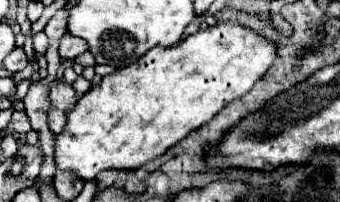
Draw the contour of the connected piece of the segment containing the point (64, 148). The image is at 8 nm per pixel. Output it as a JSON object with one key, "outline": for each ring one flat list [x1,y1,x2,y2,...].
{"outline":[[232,23,200,29,174,47,150,49,136,63,102,77,102,83,92,87,74,109,68,111,66,127,56,135,54,163,60,171,72,171,82,181,96,181,98,173,106,169,138,169,160,157,190,131,208,123,228,101,248,93,248,89,264,77,272,59,276,59,276,47,268,39]]}

